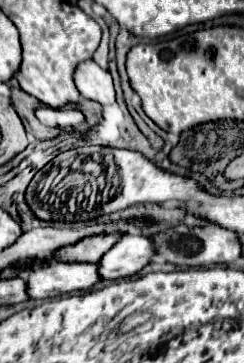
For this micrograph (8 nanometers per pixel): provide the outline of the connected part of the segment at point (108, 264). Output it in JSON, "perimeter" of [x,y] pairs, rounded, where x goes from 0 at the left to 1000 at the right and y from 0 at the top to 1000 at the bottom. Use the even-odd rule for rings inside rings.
{"perimeter":[[[525,645],[500,650],[402,722],[418,771],[525,766],[582,744],[631,705],[631,678],[615,656]]]}

